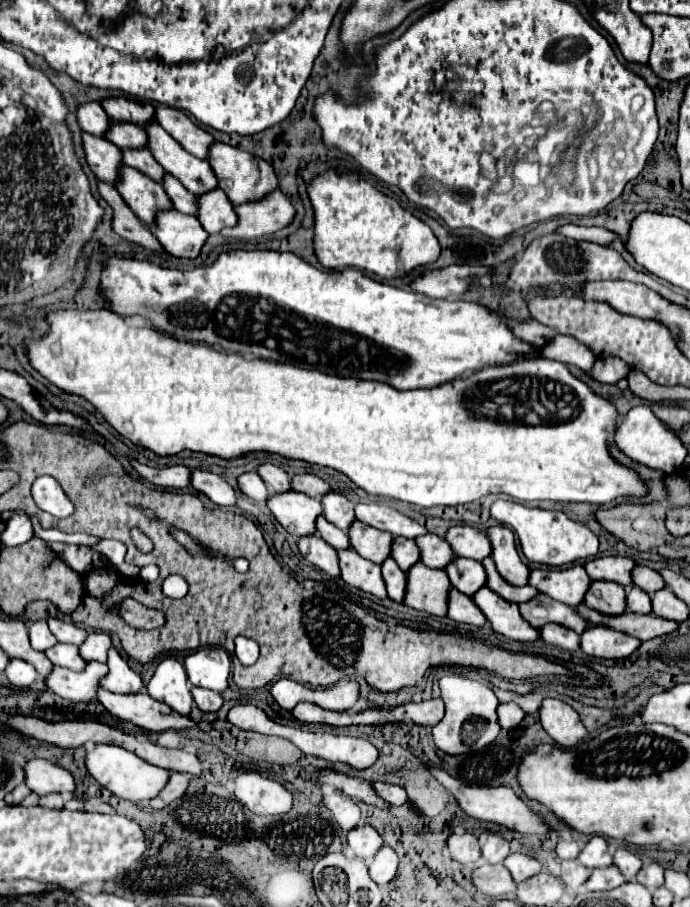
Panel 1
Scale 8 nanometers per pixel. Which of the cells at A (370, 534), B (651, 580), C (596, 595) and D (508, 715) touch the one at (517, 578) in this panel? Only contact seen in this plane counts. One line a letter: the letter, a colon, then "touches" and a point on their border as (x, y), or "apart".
A: apart
B: apart
C: apart
D: apart

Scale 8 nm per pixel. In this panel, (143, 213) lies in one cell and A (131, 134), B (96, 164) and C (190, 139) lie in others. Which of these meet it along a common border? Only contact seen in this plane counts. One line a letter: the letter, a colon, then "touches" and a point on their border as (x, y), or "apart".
A: apart
B: touches (119, 175)
C: apart

